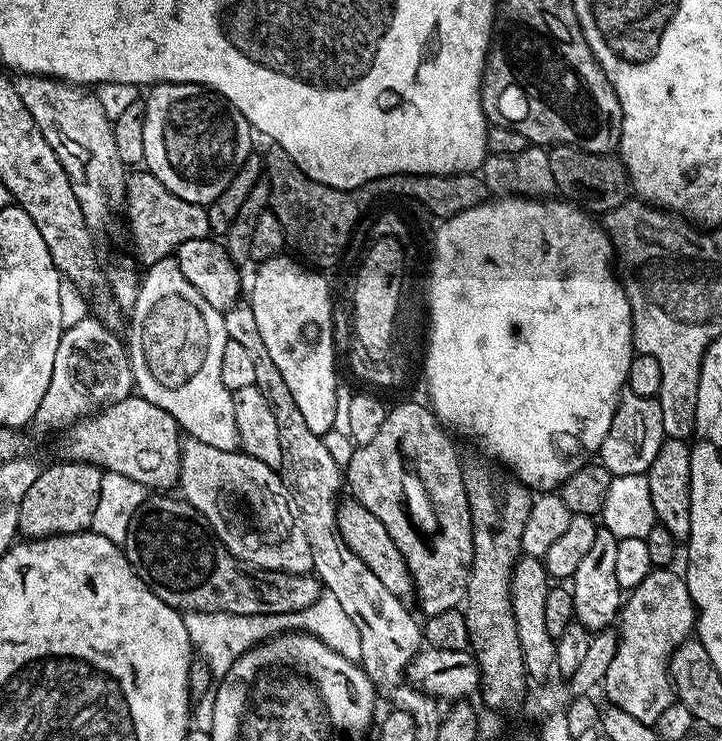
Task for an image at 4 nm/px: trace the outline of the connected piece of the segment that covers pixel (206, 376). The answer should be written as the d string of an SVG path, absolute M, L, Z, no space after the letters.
M174 258L159 260L147 265L143 273L138 298L134 302L130 319L132 325L126 335L126 347L132 361L132 382L135 391L146 402L162 406L166 414L176 419L177 424L191 439L206 442L214 450L234 452L240 448L238 426L234 423L234 402L232 391L222 382L222 350L226 350L228 335L224 325L224 312L210 306L182 274L180 263Z

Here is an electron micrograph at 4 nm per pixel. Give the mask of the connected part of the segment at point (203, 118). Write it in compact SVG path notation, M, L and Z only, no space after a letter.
M154 84L147 92L148 96L144 100L146 150L143 167L178 198L186 198L186 202L205 206L211 204L214 198L218 198L218 194L222 194L222 190L226 190L226 186L230 186L242 162L253 155L252 125L233 104L229 104L224 97L216 95L211 88L202 84Z

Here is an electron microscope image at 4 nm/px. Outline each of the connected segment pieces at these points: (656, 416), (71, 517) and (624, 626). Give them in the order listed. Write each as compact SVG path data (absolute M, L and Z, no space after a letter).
M623 391L616 404L616 413L610 422L610 430L598 453L599 463L606 466L613 476L648 473L658 450L664 445L664 423L659 399Z
M65 459L64 464L52 464L41 467L38 479L35 480L34 486L30 486L30 490L26 490L26 498L22 498L22 511L18 514L18 526L20 527L19 535L29 540L44 540L47 536L65 536L66 534L74 534L75 532L87 532L91 529L94 522L94 510L98 510L98 494L102 490L102 478L104 472L95 464L87 464L81 460Z
M653 567L650 574L646 574L646 578L642 578L642 582L638 582L636 588L631 589L627 593L626 599L623 601L620 615L618 617L618 639L616 642L616 653L614 658L610 662L610 670L606 670L602 684L603 687L608 687L608 701L609 705L618 707L623 710L626 714L630 714L634 718L638 718L644 724L655 725L656 719L658 719L664 712L672 705L674 702L674 689L672 686L672 676L668 673L668 659L674 654L674 650L679 644L684 640L689 639L693 635L696 626L696 608L692 604L692 599L690 598L690 590L685 586L686 580L683 575L680 576L676 572L672 572L671 567L667 568L657 568Z

